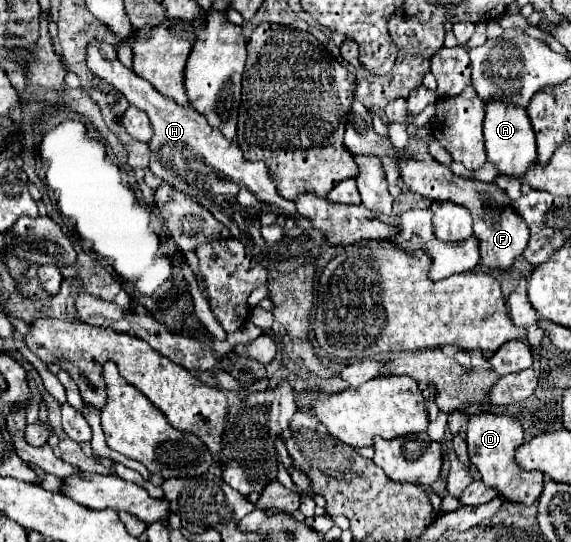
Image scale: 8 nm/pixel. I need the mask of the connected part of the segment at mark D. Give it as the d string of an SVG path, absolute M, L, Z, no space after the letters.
M476 414L470 416L468 432L466 432L466 444L472 466L480 472L480 478L488 488L494 488L500 498L512 504L532 506L544 488L544 474L540 472L526 472L520 470L514 464L514 450L524 442L524 430L522 424L508 416L496 416L496 414Z

